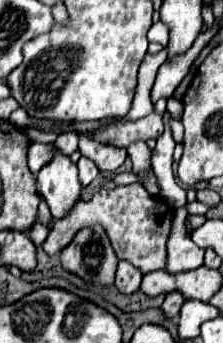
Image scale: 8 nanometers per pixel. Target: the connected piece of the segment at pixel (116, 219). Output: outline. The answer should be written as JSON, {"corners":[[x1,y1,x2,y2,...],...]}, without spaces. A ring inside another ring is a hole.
{"corners":[[141,183,121,185,115,189,101,189,93,195,91,201,77,201,73,205,73,211,69,211,69,215,65,215,65,219,55,219,55,223,49,231,49,237,43,243,43,249,45,249,45,253,55,255,71,243,71,239,75,237,75,233,81,227,91,227,95,223,101,223,105,227,119,259,131,261,143,273,163,269,165,257,167,257,165,241,169,237,173,211,175,209,171,205,167,205,161,197,150,196]]}

